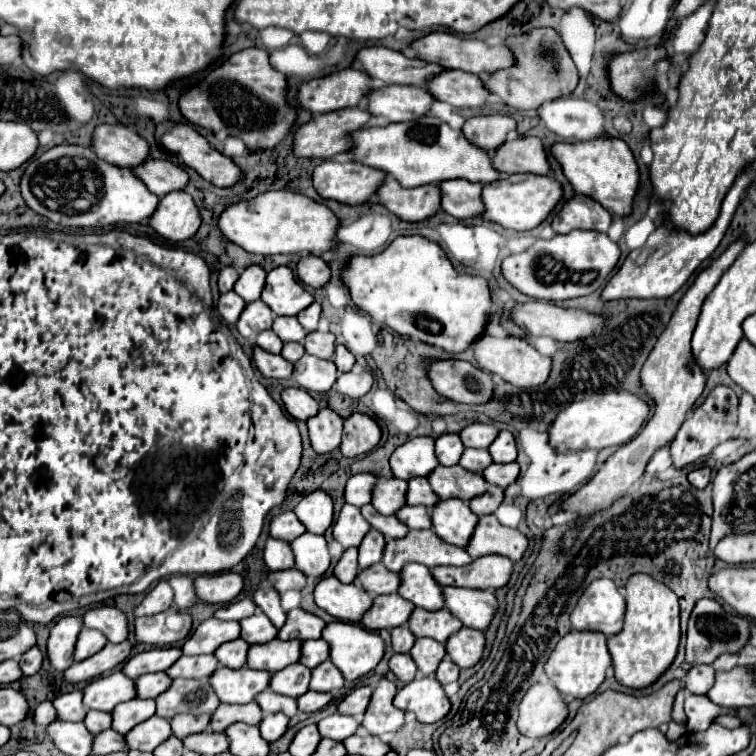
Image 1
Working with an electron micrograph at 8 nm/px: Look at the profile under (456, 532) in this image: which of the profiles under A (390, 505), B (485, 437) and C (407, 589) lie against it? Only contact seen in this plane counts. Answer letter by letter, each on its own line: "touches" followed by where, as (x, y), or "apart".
A: apart
B: apart
C: apart

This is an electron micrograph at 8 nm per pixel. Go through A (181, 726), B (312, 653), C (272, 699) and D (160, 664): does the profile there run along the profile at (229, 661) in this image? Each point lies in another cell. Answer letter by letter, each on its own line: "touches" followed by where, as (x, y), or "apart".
A: apart
B: apart
C: apart
D: apart

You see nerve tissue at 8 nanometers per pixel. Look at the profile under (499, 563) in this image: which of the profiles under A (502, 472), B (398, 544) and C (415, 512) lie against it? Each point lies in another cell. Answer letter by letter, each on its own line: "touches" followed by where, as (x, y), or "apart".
A: apart
B: touches (452, 565)
C: apart

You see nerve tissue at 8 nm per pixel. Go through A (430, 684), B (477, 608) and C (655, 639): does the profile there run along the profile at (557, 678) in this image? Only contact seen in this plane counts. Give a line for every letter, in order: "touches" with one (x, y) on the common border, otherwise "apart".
A: apart
B: apart
C: touches (609, 653)

